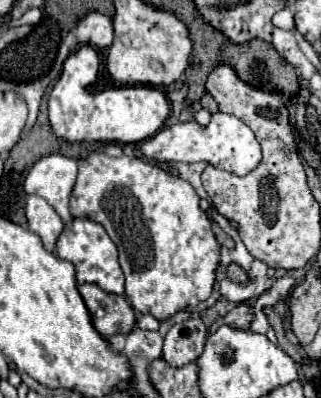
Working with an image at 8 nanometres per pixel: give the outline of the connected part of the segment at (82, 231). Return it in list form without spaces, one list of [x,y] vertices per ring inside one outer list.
[[[72,219],[64,225],[64,231],[60,233],[60,239],[56,243],[56,255],[60,259],[70,261],[76,267],[76,279],[78,283],[96,283],[108,293],[124,295],[124,273],[118,265],[118,249],[104,231],[100,223],[88,221],[88,219]]]

